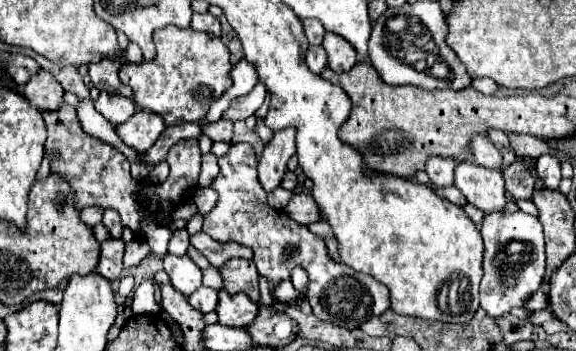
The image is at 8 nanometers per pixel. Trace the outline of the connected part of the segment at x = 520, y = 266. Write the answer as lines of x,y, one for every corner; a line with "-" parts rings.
523,211
485,215
481,225
483,237
483,279
481,307
489,317
503,317
513,307
523,307
525,301
541,287
545,275
545,241
543,227
537,217

